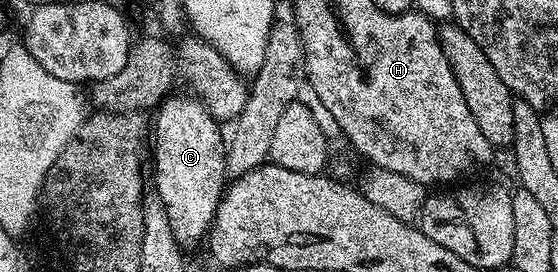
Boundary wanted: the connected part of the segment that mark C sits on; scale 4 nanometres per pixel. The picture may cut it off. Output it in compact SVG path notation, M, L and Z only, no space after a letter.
M171 94L162 100L156 108L158 116L152 119L152 143L154 139L154 183L156 194L164 205L164 213L168 213L168 225L172 225L172 237L176 237L179 247L189 249L203 242L210 234L210 226L222 199L222 193L228 183L226 173L226 144L224 131L220 128L219 120L212 117L212 113L202 100L193 94Z

